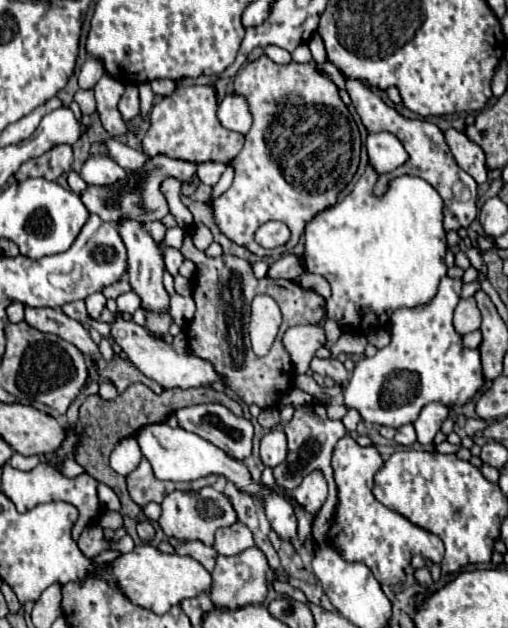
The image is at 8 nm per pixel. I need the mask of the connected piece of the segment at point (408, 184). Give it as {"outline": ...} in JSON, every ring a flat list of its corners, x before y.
{"outline":[[366,166,362,178,358,180,358,184,354,186,352,194,348,194,340,204,332,206,332,208,326,208,324,212,316,214,310,224,306,226,306,252,304,252,304,264,306,264,306,270,308,272,314,272,314,274,320,274,324,276,330,286,332,286,332,296,326,300,326,318,334,318,342,330,346,332,368,332,370,328,376,328,376,326,382,326,390,320,390,316,398,310,398,308,416,308,416,306,424,306,428,304,434,294,436,294,436,288,438,288,438,282,446,276,446,264,444,264,444,254,446,254,446,234,442,230,442,198,440,194,422,178,398,178,394,182,390,182,390,190,384,194,384,196,374,196,372,188,374,188,374,182,378,182,378,172,374,170,374,166]]}

